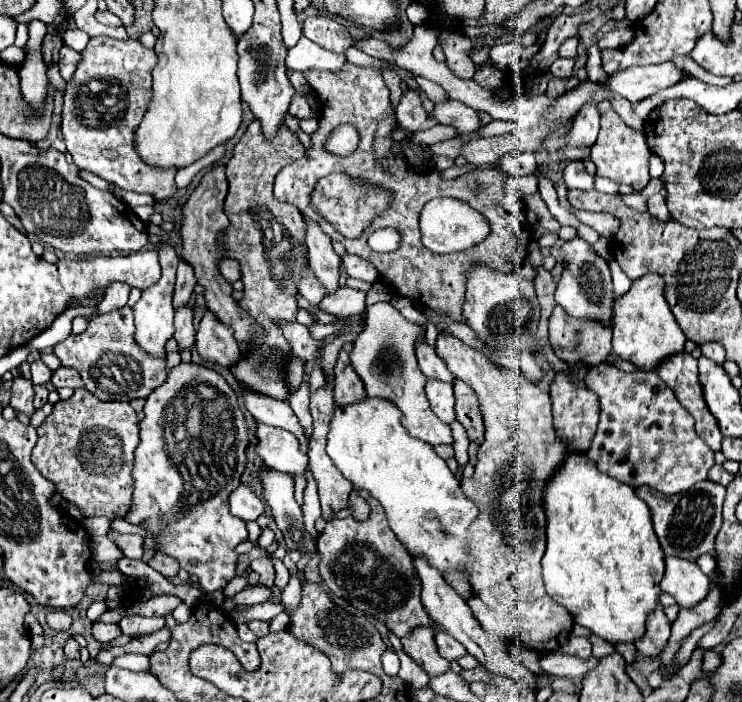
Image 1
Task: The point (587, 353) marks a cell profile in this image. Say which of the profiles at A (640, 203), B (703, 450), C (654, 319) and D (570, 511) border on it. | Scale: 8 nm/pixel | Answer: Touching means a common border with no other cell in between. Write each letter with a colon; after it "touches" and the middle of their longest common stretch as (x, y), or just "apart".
A: apart
B: touches (595, 365)
C: touches (611, 341)
D: apart

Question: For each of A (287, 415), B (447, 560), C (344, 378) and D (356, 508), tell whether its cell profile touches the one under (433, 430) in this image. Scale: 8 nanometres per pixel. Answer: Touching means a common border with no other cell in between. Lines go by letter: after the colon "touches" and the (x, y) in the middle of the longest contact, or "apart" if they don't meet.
A: apart
B: touches (401, 419)
C: touches (356, 372)
D: apart

